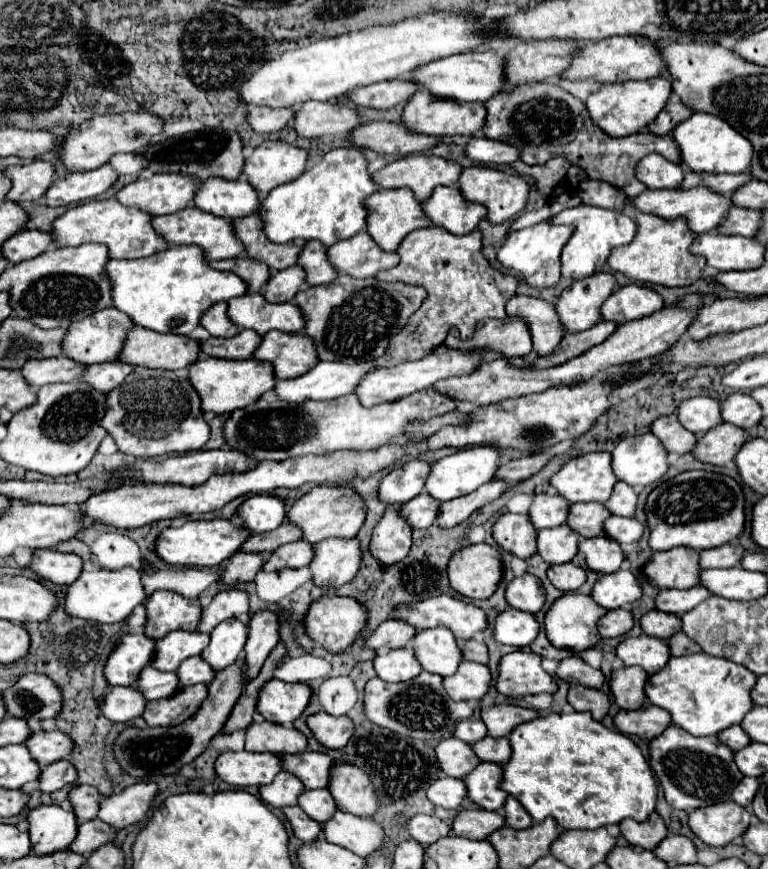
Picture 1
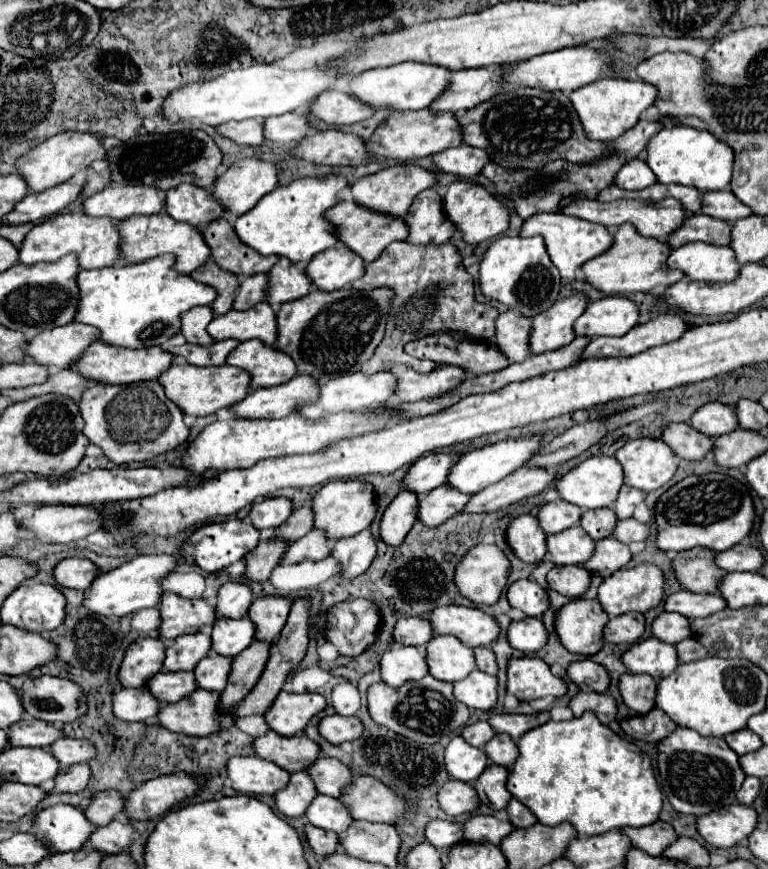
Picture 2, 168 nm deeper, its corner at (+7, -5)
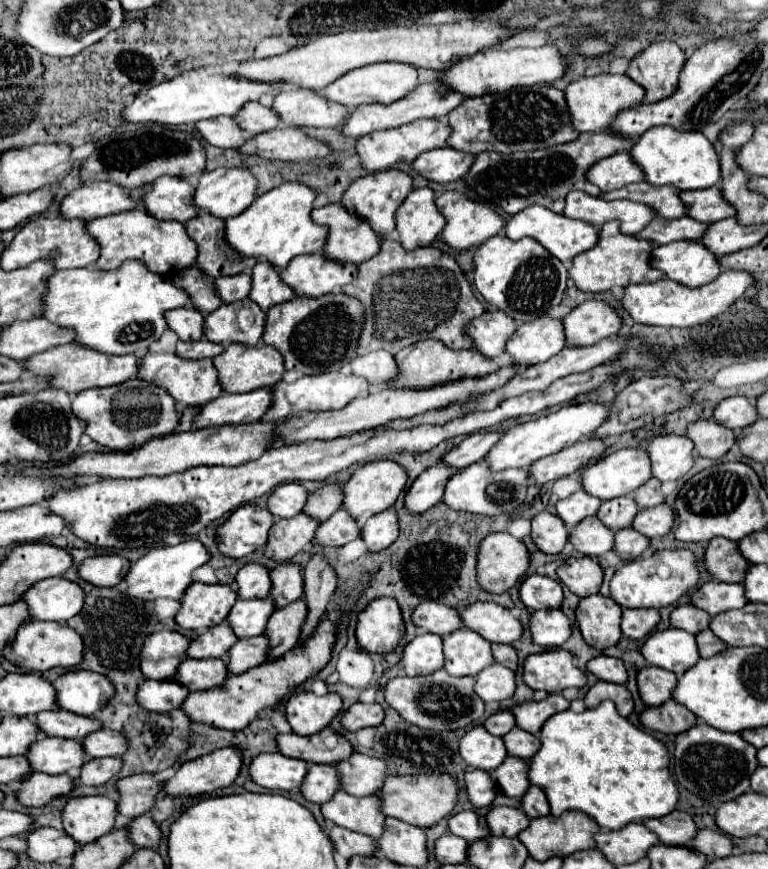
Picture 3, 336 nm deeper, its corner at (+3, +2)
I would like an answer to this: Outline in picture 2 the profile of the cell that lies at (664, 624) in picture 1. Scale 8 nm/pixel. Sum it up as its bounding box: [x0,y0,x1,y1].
[652,613,690,643]

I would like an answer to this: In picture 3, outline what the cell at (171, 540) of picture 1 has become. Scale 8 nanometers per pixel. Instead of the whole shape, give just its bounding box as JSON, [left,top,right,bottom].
[218,504,274,558]

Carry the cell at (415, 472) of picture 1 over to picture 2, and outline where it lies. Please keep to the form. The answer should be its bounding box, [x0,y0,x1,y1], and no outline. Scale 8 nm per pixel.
[402,453,454,495]

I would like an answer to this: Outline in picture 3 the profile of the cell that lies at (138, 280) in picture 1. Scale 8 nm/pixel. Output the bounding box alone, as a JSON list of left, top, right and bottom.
[42,262,188,358]

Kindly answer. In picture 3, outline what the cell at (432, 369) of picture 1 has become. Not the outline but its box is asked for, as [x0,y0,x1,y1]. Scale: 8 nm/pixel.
[262,372,370,420]

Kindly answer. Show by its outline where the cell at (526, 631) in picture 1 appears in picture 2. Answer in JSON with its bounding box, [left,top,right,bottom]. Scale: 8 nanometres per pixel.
[508,617,546,653]

